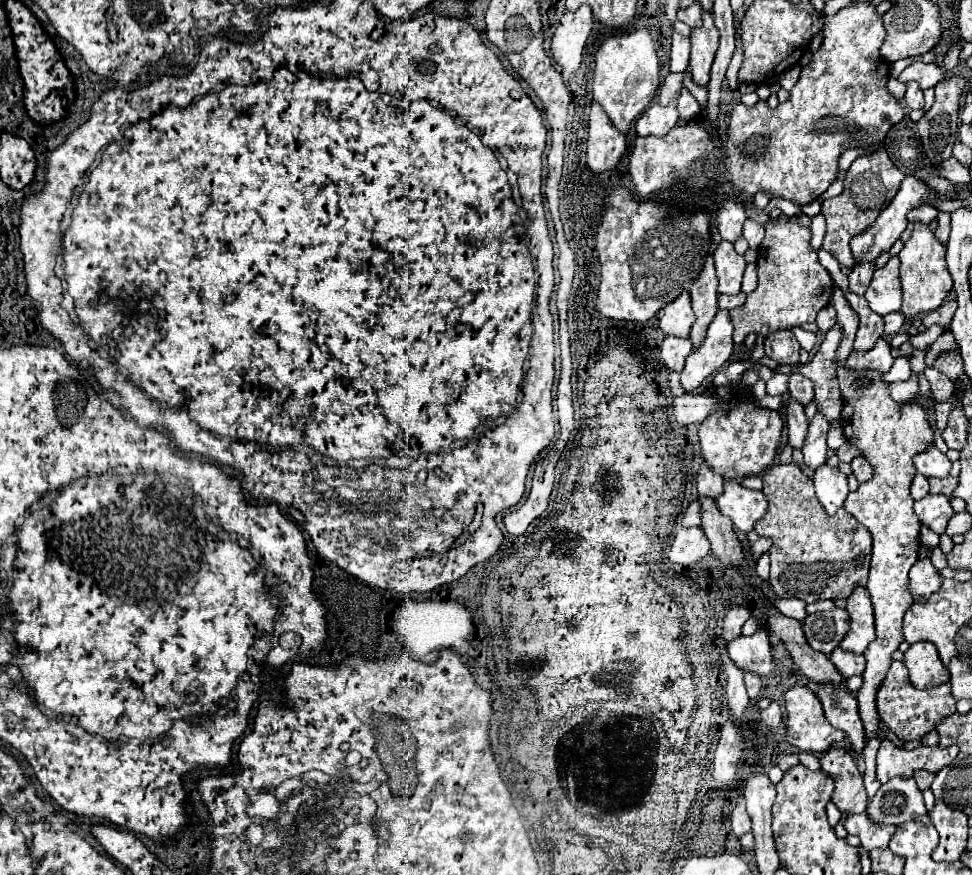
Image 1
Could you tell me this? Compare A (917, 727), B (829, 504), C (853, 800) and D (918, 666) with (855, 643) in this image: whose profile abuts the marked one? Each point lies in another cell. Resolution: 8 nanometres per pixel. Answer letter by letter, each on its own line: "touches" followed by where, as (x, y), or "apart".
A: apart
B: apart
C: apart
D: apart

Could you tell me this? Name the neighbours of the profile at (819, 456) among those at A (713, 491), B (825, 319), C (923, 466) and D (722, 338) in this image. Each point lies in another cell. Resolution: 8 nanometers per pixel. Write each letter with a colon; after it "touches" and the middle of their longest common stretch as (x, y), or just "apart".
A: apart
B: apart
C: apart
D: apart

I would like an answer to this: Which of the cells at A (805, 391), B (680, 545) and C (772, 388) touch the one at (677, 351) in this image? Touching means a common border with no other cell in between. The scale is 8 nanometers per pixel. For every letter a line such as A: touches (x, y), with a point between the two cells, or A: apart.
A: apart
B: apart
C: apart

